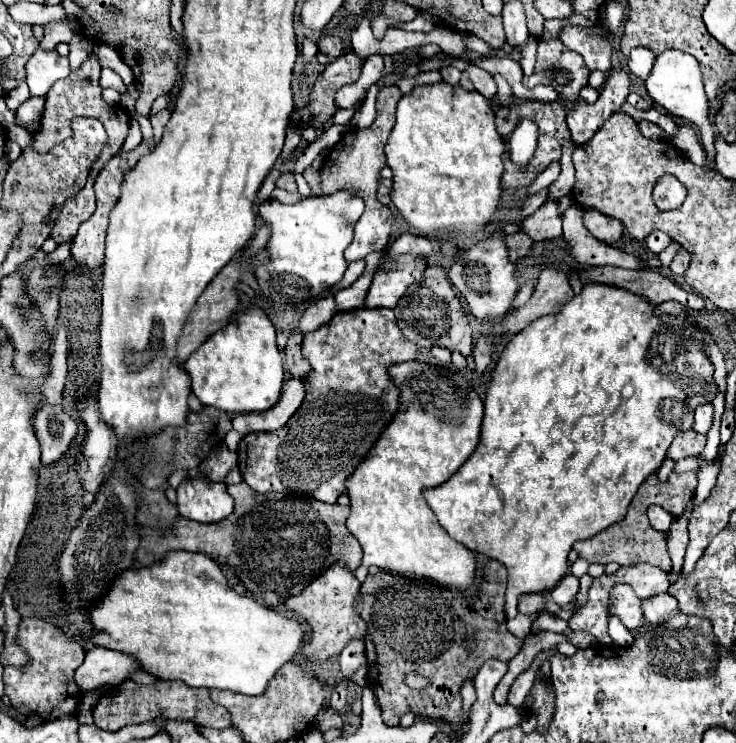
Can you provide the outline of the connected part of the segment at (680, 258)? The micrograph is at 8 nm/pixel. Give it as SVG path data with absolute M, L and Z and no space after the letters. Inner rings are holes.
M681 248L679 252L677 252L677 256L673 258L673 262L671 262L671 272L675 272L675 274L685 274L687 272L687 266L689 266L689 260L691 260L691 256L689 256L689 252L685 250L685 248Z

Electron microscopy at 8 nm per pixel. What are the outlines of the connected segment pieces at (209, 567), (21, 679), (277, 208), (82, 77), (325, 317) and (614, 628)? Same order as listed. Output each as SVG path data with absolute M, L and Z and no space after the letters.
M169 552L161 564L153 564L153 566L147 566L147 568L137 568L137 570L135 568L125 570L115 580L109 594L105 598L101 598L95 606L91 606L91 622L99 628L99 634L91 640L95 646L103 646L103 648L111 648L111 650L119 650L119 652L127 652L127 654L135 656L147 672L159 676L161 680L183 680L185 684L189 684L193 688L207 686L207 688L217 688L217 690L239 692L239 694L245 694L245 696L263 694L265 688L269 686L269 680L273 680L273 676L277 674L277 670L281 670L285 666L285 662L291 662L301 652L301 646L305 642L303 626L295 618L287 618L287 616L279 614L275 608L265 606L265 604L257 602L251 596L239 596L227 584L227 580L223 578L221 566L215 560L211 560L209 556L199 554L199 552Z
M37 618L21 620L17 630L17 646L29 654L29 664L5 666L3 670L5 694L9 696L13 708L27 710L27 714L35 714L43 722L49 722L57 716L75 716L81 692L75 684L73 674L85 658L83 646L55 624Z
M349 190L331 196L311 196L293 206L277 200L261 202L259 216L273 228L271 240L267 242L271 262L255 270L261 294L273 302L297 304L315 300L323 296L325 290L331 290L347 270L349 262L345 260L343 250L351 244L353 224L357 222L357 216L363 214L363 208L365 202L361 196Z
M89 54L87 60L81 64L79 70L75 70L73 74L67 76L67 80L57 80L57 84L54 84L46 95L45 112L43 112L43 118L41 118L41 128L39 128L39 134L33 136L33 146L37 152L49 152L55 144L63 142L65 138L73 136L73 130L71 130L71 120L75 116L85 116L85 118L95 118L99 120L105 130L107 130L107 144L101 152L99 158L103 160L111 160L113 154L119 152L119 148L123 146L127 134L129 134L129 112L121 106L111 106L107 104L103 98L101 98L101 86L99 86L99 74L101 74L101 64L99 60L95 58L95 54Z
M325 296L325 298L319 298L319 300L311 302L309 308L301 316L301 322L299 322L301 332L307 334L307 332L313 332L313 330L321 328L323 324L327 324L335 316L335 312L337 312L337 308L335 308L333 296Z
M615 616L609 618L608 634L612 638L613 644L619 647L627 647L634 642L629 630Z

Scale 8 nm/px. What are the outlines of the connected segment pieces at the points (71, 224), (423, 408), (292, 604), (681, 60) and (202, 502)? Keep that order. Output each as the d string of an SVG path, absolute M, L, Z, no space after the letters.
M89 176L85 188L73 200L67 200L63 204L63 208L61 208L61 212L59 212L57 220L55 220L53 232L51 232L51 238L57 244L73 240L73 236L77 234L79 224L83 224L85 220L89 220L89 216L93 216L93 212L95 212L93 184L95 184L95 178Z
M415 360L393 364L389 368L389 374L401 390L401 408L377 440L377 446L373 446L363 464L359 464L359 468L347 480L347 494L351 498L351 514L347 518L347 528L353 532L365 552L361 562L365 568L379 566L381 570L393 574L411 572L465 590L475 580L475 552L471 548L465 548L465 544L453 540L445 532L445 528L441 528L435 514L429 510L423 492L427 488L435 488L447 482L475 452L481 438L483 402L477 392L469 388L467 374L455 370L453 366L443 368L437 364L425 364Z
M341 560L327 568L317 580L313 580L301 594L291 596L285 600L285 606L293 612L297 612L301 618L309 622L313 628L311 644L303 648L303 654L309 660L325 660L333 654L339 654L351 640L365 640L367 628L365 622L361 622L361 616L355 612L355 604L359 604L361 598L361 582L355 578L355 572L351 572Z
M667 50L661 56L655 58L651 76L645 82L649 96L663 106L669 114L683 118L685 122L689 122L693 128L699 130L699 138L701 144L705 148L705 152L709 154L709 160L713 162L713 124L709 122L709 100L705 96L705 84L703 84L703 72L701 66L697 64L697 60L685 52L679 50Z
M189 478L177 486L177 506L179 506L179 514L187 520L221 522L233 512L233 498L227 494L225 484L211 482L205 478Z

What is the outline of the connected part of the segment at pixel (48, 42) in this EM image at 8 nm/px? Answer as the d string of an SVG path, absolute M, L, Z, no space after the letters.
M53 22L53 24L45 26L45 38L41 40L39 48L53 50L57 44L61 44L61 42L69 42L71 36L73 36L73 30L69 28L67 22Z

